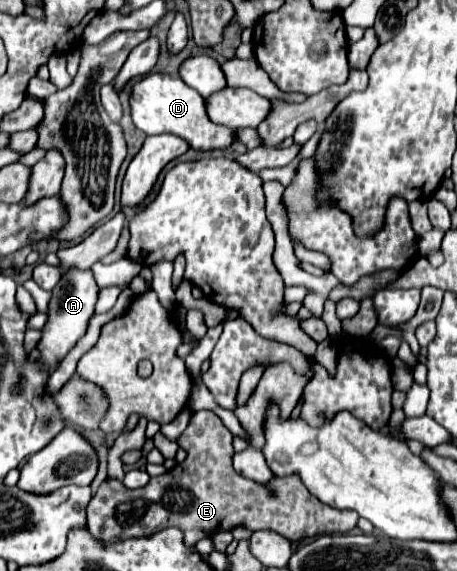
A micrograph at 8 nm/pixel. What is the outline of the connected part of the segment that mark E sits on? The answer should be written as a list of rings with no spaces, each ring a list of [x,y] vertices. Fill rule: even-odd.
[[[208,409],[194,411],[190,417],[190,425],[180,435],[178,445],[188,451],[188,457],[178,463],[174,469],[166,471],[160,477],[152,477],[148,487],[142,489],[128,489],[118,479],[106,479],[96,495],[92,497],[88,505],[88,531],[94,539],[102,543],[120,543],[124,539],[134,537],[146,537],[156,531],[162,531],[166,527],[178,527],[184,533],[184,543],[188,547],[194,547],[200,539],[212,537],[220,531],[232,531],[236,527],[248,527],[250,531],[258,529],[274,529],[288,537],[290,541],[302,539],[302,537],[316,537],[316,535],[334,535],[334,533],[350,533],[356,523],[358,515],[356,511],[340,511],[334,509],[320,499],[316,499],[308,489],[300,483],[296,475],[292,477],[274,477],[268,483],[256,483],[252,479],[246,479],[238,475],[232,467],[232,433],[224,427],[224,423]]]

